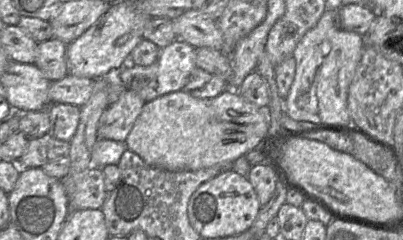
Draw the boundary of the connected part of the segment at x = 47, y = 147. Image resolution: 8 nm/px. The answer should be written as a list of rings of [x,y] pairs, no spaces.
[[[47,133],[40,138],[31,139],[27,149],[18,159],[20,168],[41,168],[43,165],[69,156],[70,143],[56,139]]]

